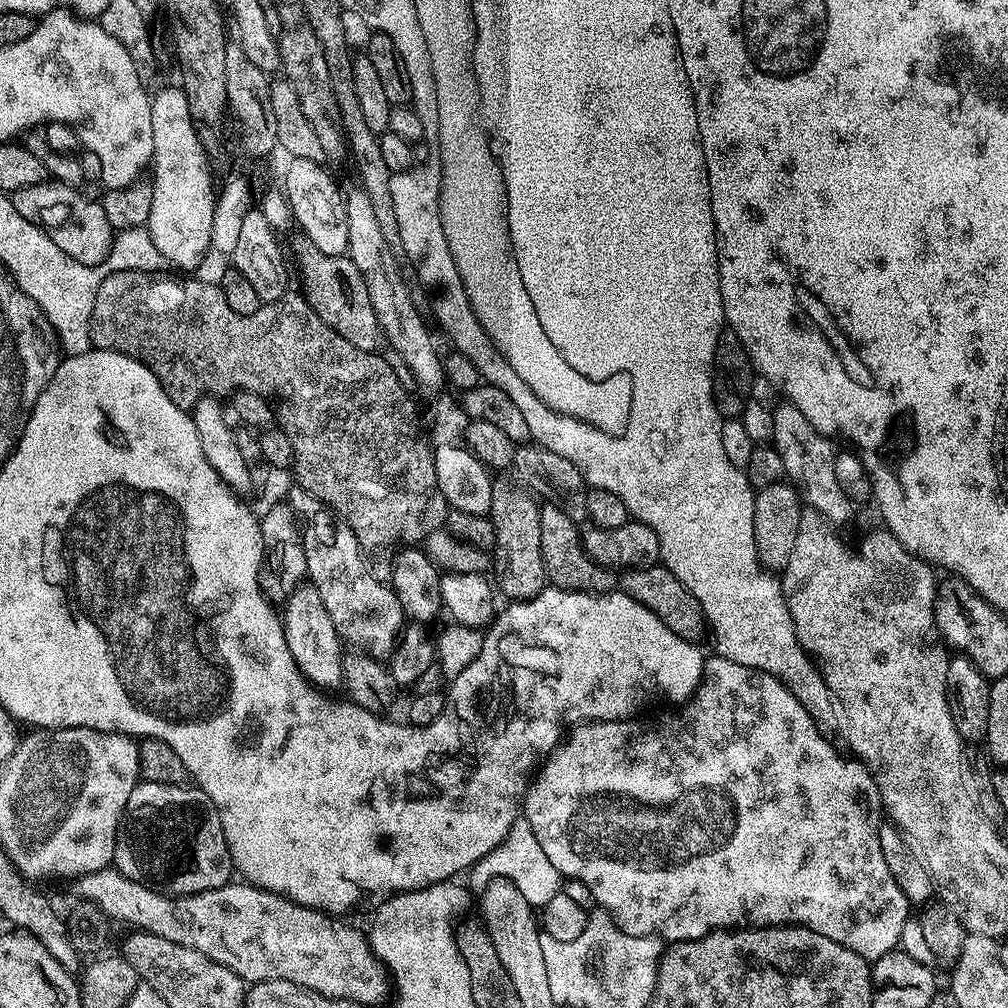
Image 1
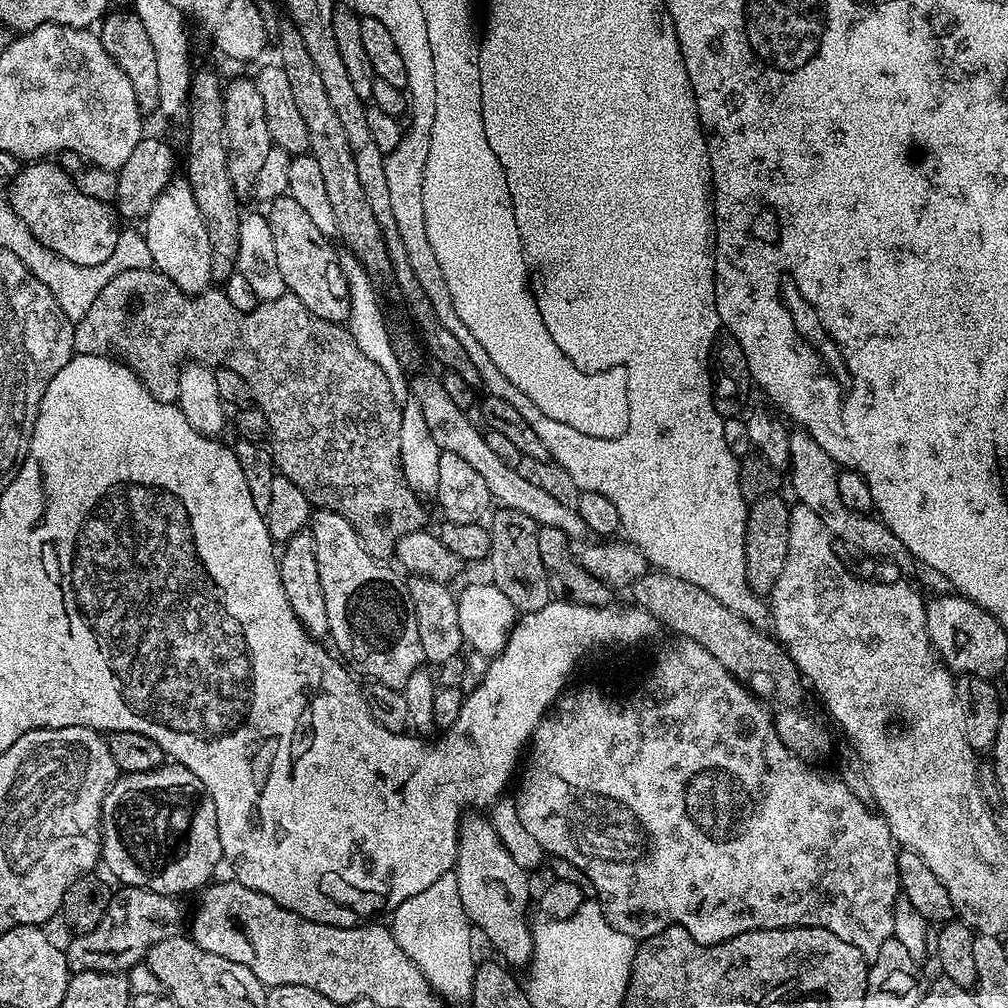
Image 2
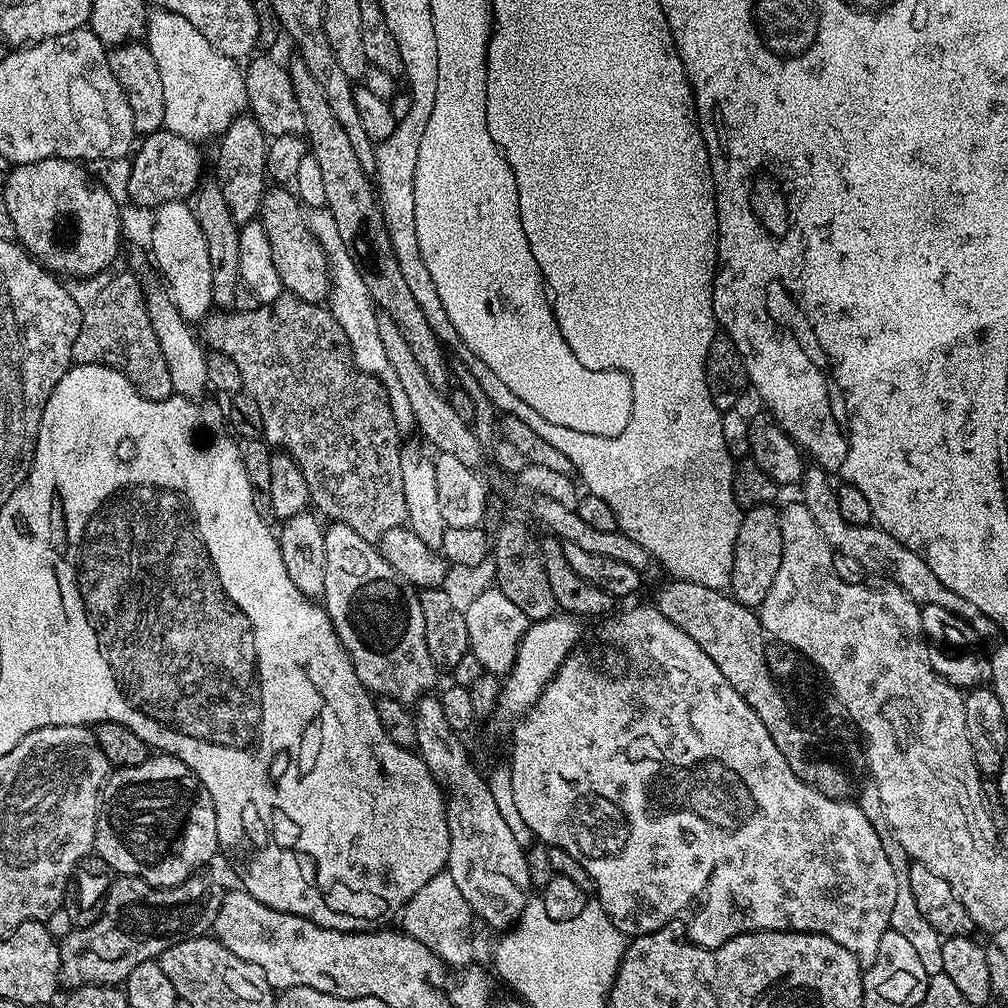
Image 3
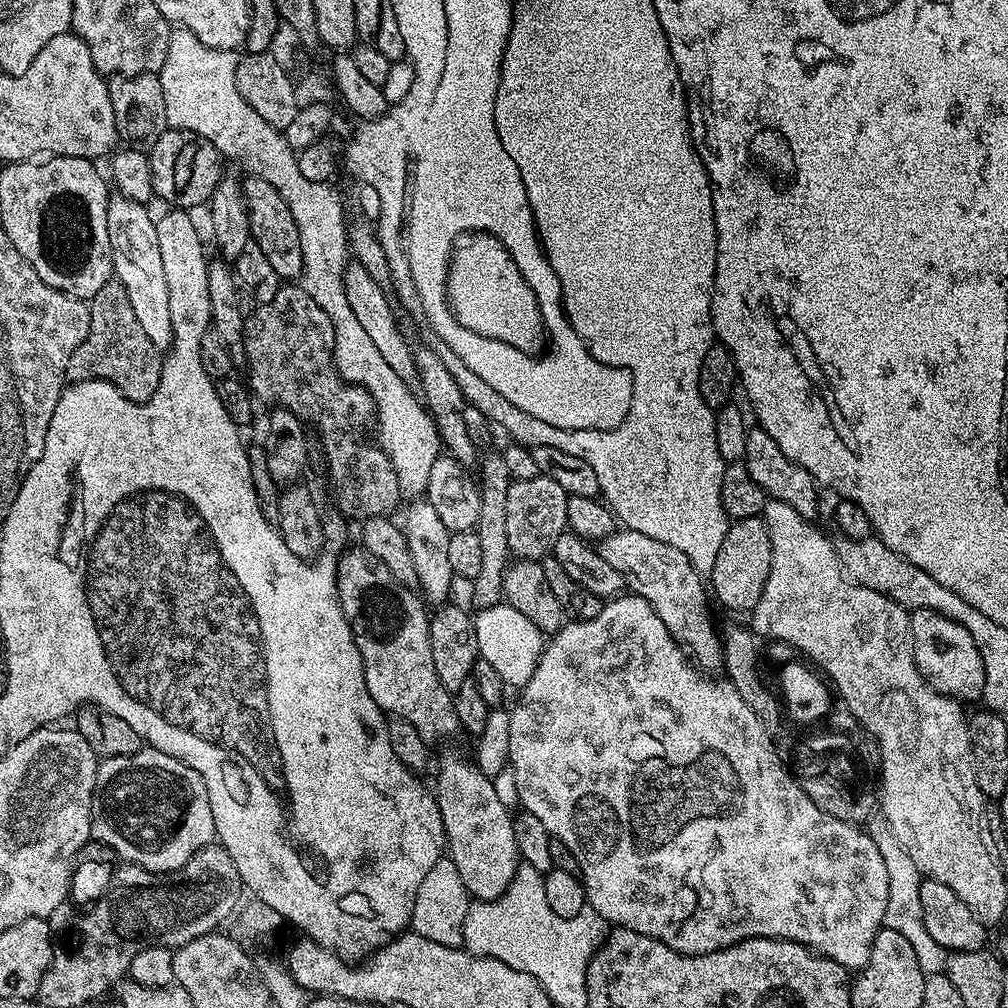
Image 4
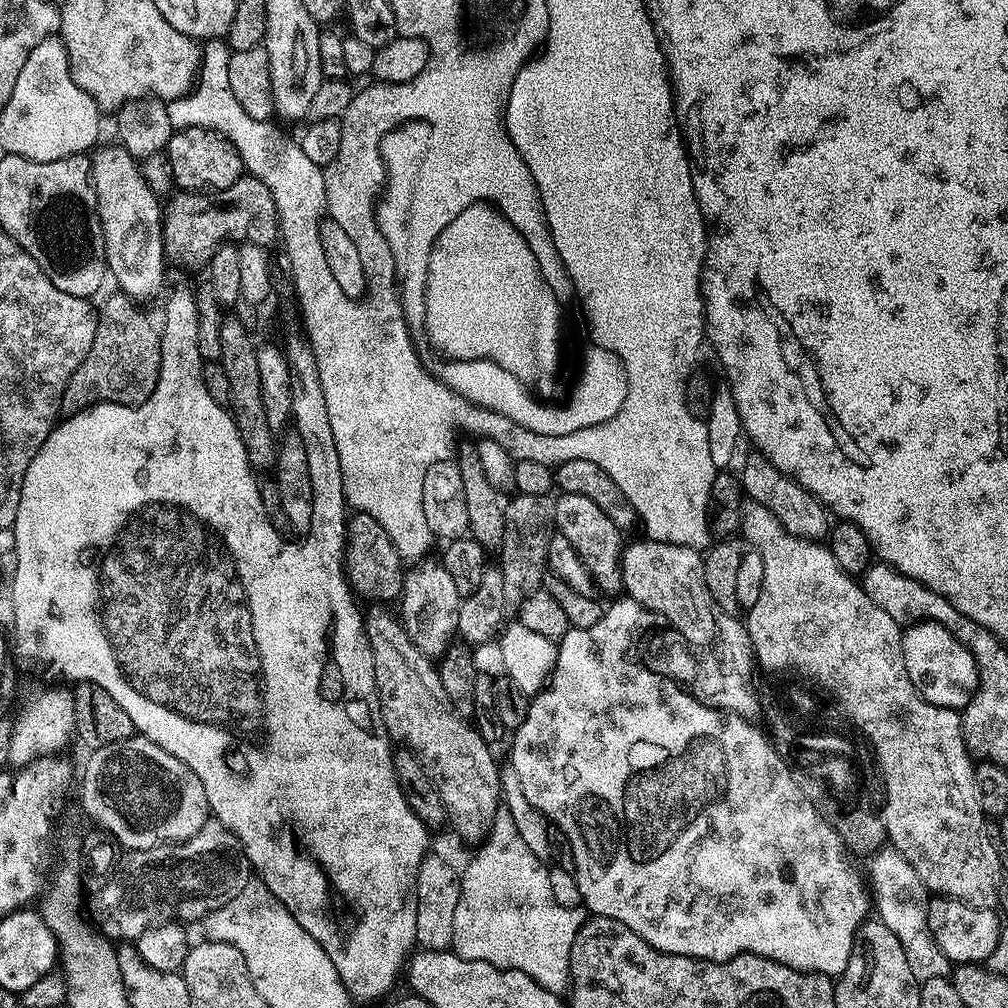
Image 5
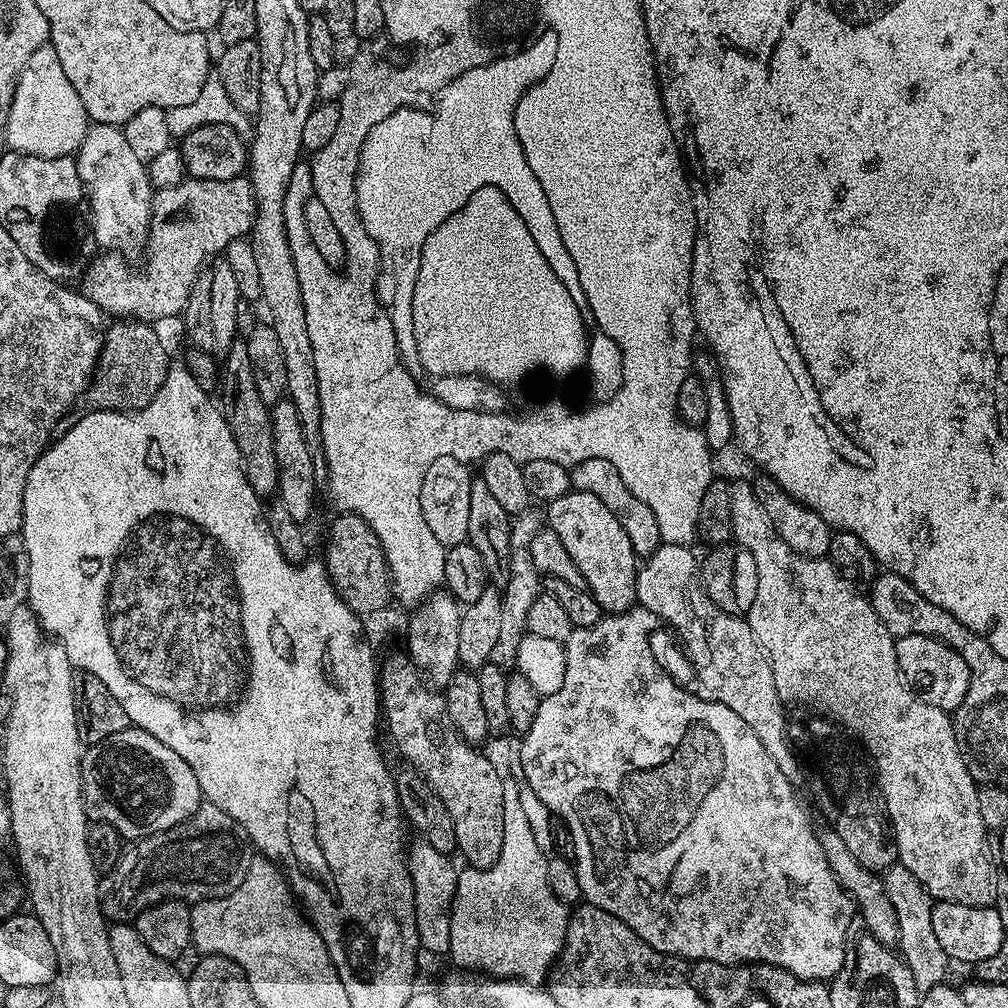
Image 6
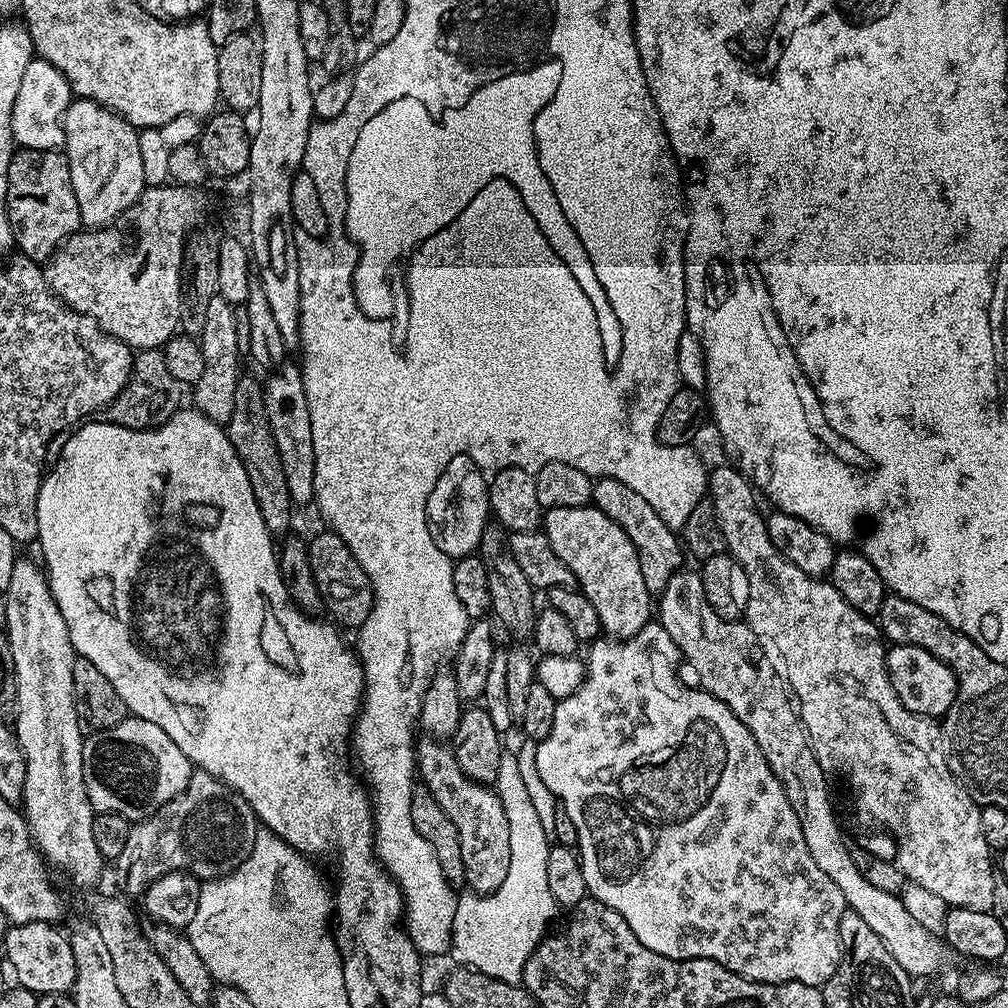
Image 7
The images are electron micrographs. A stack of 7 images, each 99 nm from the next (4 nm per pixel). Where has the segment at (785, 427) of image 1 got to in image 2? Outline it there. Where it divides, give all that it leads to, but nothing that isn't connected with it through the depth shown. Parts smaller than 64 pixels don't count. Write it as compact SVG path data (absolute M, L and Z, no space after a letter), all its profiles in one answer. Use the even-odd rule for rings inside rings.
M803 430L793 431L788 441L792 455L790 473L792 472L792 488L796 491L795 499L810 506L810 510L814 510L818 518L822 518L828 535L841 545L849 544L868 556L877 556L880 560L893 560L900 568L913 567L914 561L909 556L906 546L898 542L896 535L884 525L883 520L863 512L846 510L842 497L838 495L838 466L832 461L830 454L826 454L826 450L822 450L822 446L818 446L818 442L814 442L814 438L810 438L810 434Z

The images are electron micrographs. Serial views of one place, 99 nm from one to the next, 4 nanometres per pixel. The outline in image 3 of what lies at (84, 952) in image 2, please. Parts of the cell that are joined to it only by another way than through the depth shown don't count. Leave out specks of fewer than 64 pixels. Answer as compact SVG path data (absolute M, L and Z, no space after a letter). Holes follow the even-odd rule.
M117 875L113 879L104 906L94 923L85 928L72 928L65 934L60 946L60 979L69 989L91 984L111 984L120 986L127 981L130 970L138 962L146 962L160 957L171 944L190 940L194 936L207 933L220 909L221 897L203 880L203 875L191 876L186 882L169 888L153 888L142 878Z

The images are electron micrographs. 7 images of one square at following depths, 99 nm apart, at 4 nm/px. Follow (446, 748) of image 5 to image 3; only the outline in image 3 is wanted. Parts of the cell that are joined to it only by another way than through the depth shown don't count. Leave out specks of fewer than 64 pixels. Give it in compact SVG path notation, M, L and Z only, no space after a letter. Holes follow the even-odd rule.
M329 523L324 529L326 542L326 586L322 597L322 606L328 612L330 622L350 654L354 674L366 686L369 692L380 698L397 700L409 706L415 705L421 696L429 695L436 684L438 669L426 650L426 622L422 619L422 602L420 592L407 584L380 555L380 549L373 541L354 534L350 526Z

